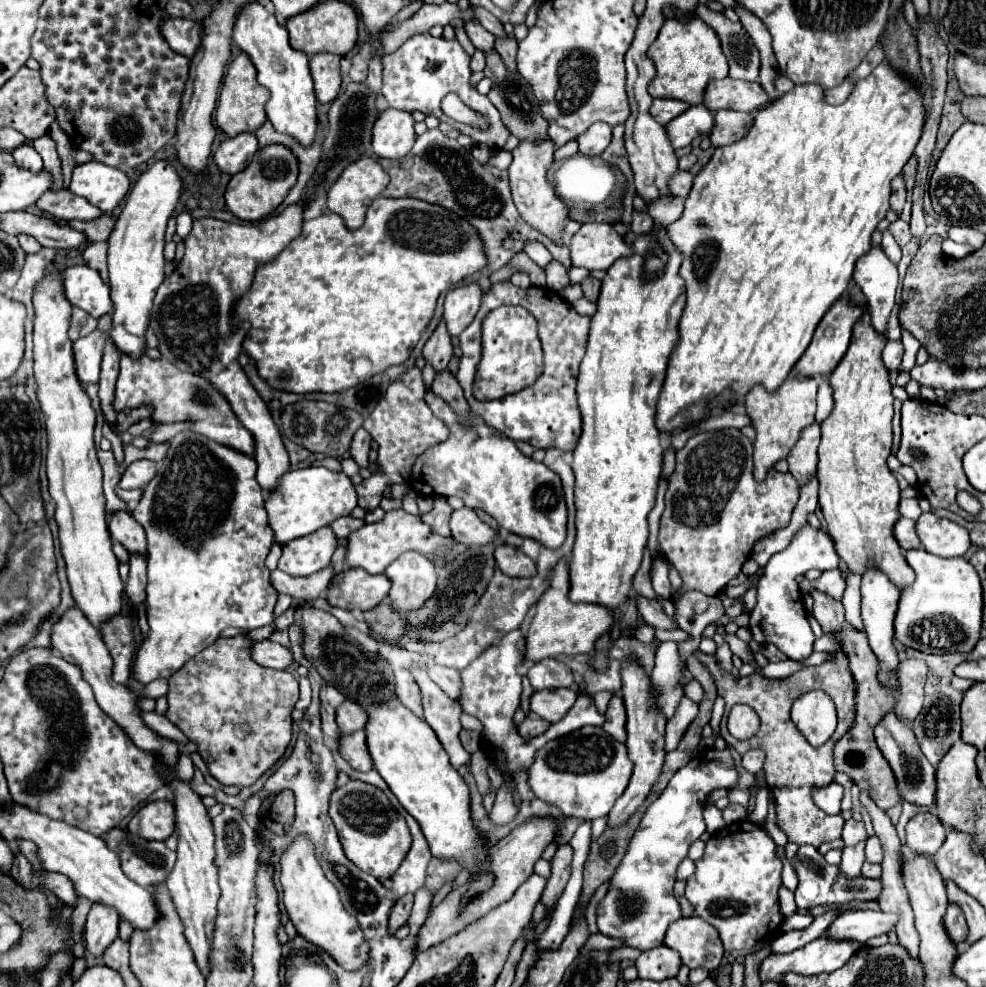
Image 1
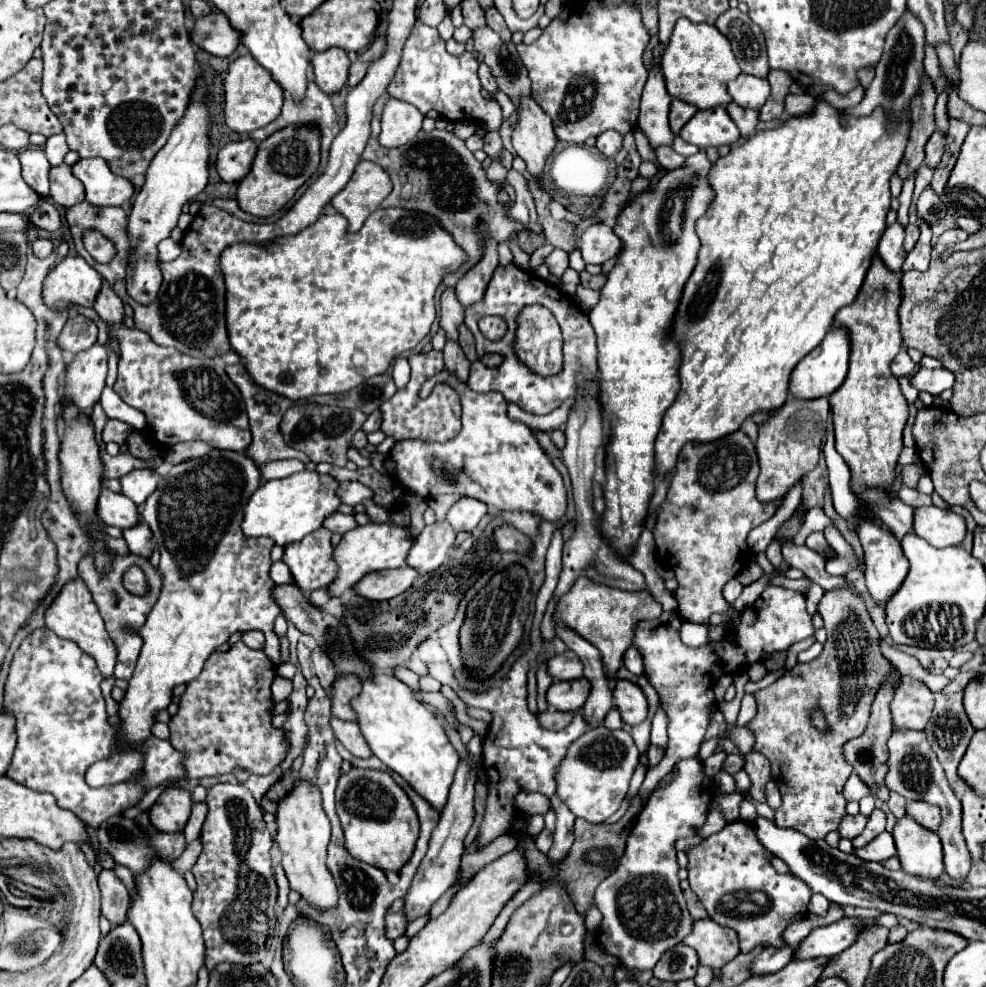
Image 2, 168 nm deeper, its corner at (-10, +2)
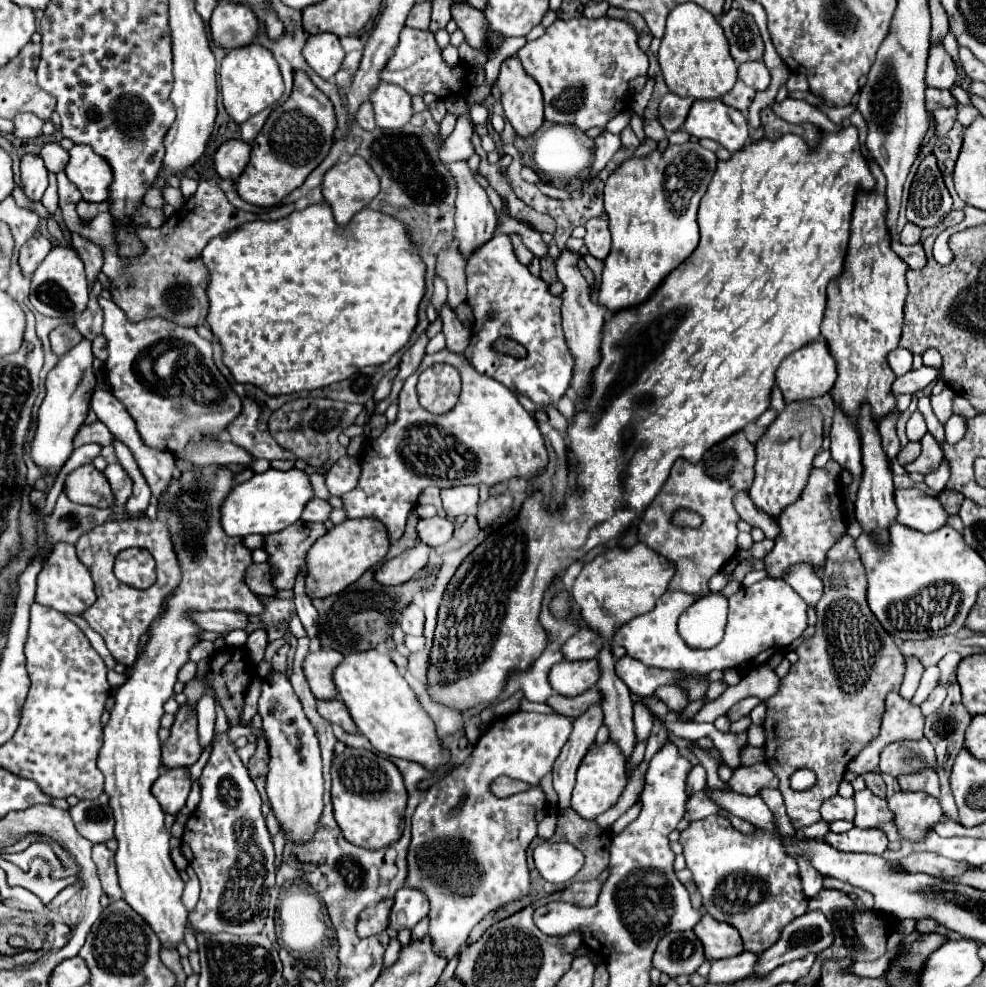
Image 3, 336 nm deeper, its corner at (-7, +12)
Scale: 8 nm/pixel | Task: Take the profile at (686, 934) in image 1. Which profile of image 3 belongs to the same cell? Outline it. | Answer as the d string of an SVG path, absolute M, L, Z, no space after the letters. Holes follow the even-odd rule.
M708 913L702 915L692 931L704 943L704 955L710 961L726 959L744 951L738 931L730 923L720 923L712 919Z

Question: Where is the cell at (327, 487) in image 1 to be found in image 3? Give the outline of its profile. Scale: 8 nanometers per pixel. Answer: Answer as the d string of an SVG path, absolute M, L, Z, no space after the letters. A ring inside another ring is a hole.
M296 467L288 471L268 469L264 473L256 473L252 479L240 485L234 485L222 505L222 527L230 537L248 537L252 533L270 535L296 523L302 517L308 499L314 499L308 473Z

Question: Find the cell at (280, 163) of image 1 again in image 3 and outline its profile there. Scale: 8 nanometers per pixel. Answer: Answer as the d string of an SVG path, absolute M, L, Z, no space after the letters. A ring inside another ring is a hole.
M298 71L294 75L294 91L284 105L278 105L268 121L264 123L260 135L254 141L250 163L240 175L236 187L238 195L258 207L278 205L286 195L304 183L304 179L318 167L318 163L328 155L332 145L336 119L330 99L314 87L306 73Z

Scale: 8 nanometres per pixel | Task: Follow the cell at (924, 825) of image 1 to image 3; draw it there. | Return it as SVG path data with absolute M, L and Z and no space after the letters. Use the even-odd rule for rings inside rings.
M924 771L918 775L904 775L898 777L898 783L902 787L902 791L924 791L926 795L932 797L940 797L940 783L938 783L938 775L934 771Z

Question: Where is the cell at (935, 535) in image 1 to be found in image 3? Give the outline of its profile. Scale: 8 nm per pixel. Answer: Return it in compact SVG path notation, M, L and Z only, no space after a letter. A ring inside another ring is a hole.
M898 489L896 505L896 521L922 533L938 531L948 521L948 513L944 511L938 497L930 497L920 489Z

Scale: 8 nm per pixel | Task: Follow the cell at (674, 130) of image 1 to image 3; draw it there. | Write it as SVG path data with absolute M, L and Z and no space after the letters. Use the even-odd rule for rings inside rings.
M720 99L694 101L684 129L696 139L712 139L724 145L730 153L740 151L748 139L748 121L734 109L724 105Z

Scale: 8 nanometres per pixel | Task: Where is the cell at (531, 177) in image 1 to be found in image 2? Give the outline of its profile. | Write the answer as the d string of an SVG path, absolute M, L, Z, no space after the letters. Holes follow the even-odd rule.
M521 97L517 105L517 123L513 129L513 147L527 163L527 169L533 177L541 175L555 143L557 137L547 113L533 97Z

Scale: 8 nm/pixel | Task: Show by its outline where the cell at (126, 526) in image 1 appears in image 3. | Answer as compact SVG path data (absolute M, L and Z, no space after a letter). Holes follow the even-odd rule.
M84 465L72 471L66 477L64 493L74 503L92 505L98 509L114 507L114 495L112 495L110 483L94 465Z

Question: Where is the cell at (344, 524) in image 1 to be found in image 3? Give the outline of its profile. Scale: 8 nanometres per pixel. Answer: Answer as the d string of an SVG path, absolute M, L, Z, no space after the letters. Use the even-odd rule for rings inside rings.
M312 499L312 501L308 501L308 505L304 507L304 515L302 515L302 519L304 521L328 521L328 517L330 517L330 511L332 511L332 507L330 507L330 503L328 501L322 501L322 499Z

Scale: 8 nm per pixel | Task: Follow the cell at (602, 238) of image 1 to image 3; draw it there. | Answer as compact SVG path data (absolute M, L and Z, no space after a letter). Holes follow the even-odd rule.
M594 217L586 223L586 237L584 245L588 247L590 255L596 259L606 259L610 251L610 231L608 231L608 221L602 217Z

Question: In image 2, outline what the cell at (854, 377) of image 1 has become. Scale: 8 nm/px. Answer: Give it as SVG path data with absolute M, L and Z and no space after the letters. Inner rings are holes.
M873 255L871 267L859 289L859 295L855 297L851 305L841 307L833 319L833 325L839 325L849 331L849 343L851 343L849 373L843 385L835 393L831 393L827 399L831 405L833 425L835 425L835 447L851 469L853 493L855 489L859 489L859 485L879 485L881 489L889 491L895 477L895 465L903 449L903 429L905 429L909 411L907 411L907 401L899 389L897 377L889 373L889 363L895 359L895 355L901 351L901 345L903 345L901 331L899 331L899 315L897 315L899 305L901 305L901 275L887 269L881 257Z

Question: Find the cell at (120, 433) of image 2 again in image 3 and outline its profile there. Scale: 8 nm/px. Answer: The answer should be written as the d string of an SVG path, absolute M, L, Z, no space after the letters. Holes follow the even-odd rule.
M94 421L92 425L82 425L78 435L74 437L74 445L80 447L80 445L86 445L86 443L100 443L104 447L104 457L112 457L112 443L114 443L114 437L112 433L108 431L108 427L100 421Z

